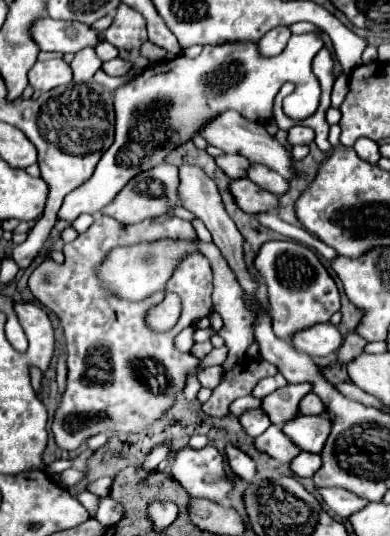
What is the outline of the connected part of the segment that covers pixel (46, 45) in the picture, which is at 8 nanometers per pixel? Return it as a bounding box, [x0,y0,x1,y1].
[29,18,97,52]

